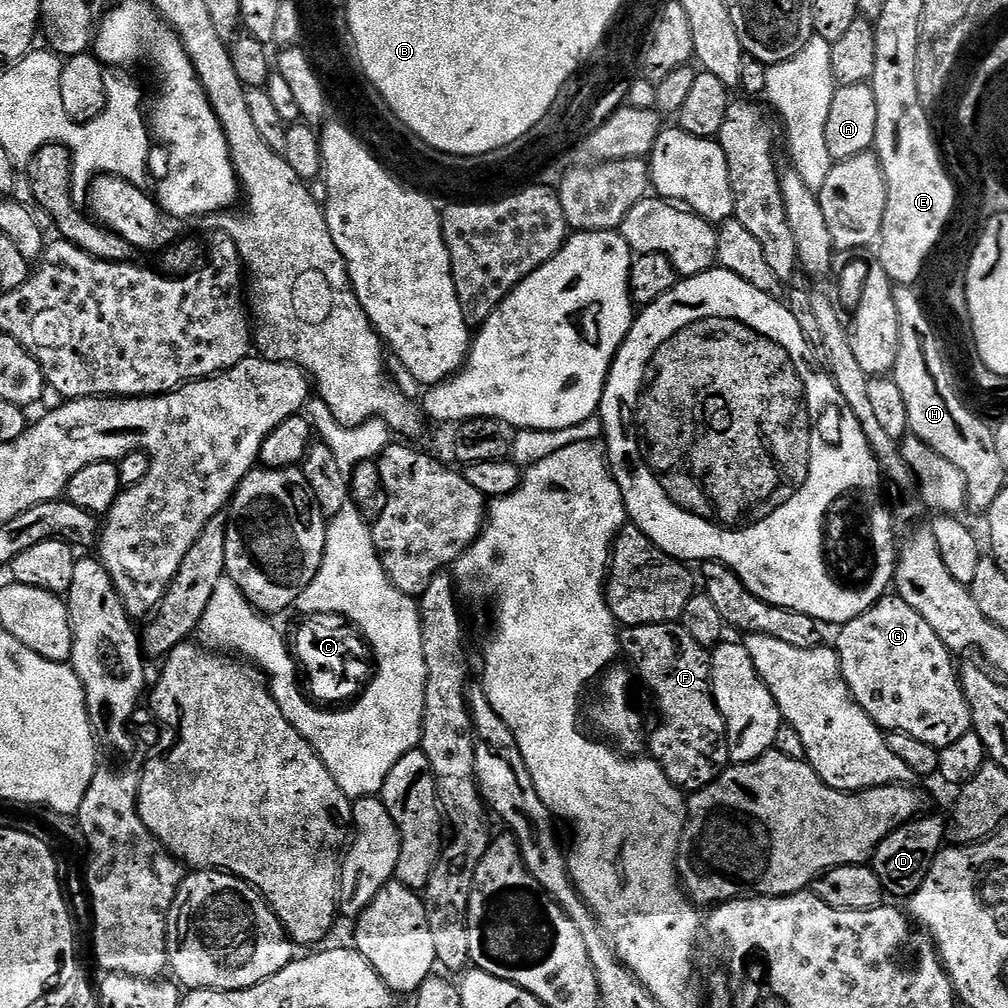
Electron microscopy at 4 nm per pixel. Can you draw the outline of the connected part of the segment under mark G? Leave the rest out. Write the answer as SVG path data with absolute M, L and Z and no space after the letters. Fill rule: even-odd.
M895 594L885 595L866 614L854 618L843 625L834 641L834 647L840 659L842 678L850 690L850 694L866 710L866 714L885 733L901 732L910 734L910 738L918 738L918 742L926 742L937 750L950 746L950 742L958 742L962 734L972 727L972 715L968 703L960 689L960 677L957 669L952 669L953 653L930 630L930 625L922 619L902 598Z

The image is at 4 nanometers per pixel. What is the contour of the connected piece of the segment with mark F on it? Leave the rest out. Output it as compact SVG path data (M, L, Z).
M680 622L625 627L619 633L619 638L623 655L628 655L627 663L634 669L639 683L641 680L656 695L656 704L660 707L661 728L656 728L653 732L651 729L650 732L651 759L659 764L666 778L670 778L672 785L681 792L685 794L700 792L713 784L730 764L728 727L712 696L712 661L709 649L699 645Z

